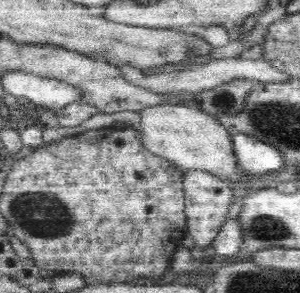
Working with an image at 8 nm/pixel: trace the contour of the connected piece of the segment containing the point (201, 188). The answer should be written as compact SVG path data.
M202 170L184 171L183 187L187 232L192 236L195 246L198 246L203 252L204 246L211 244L227 221L228 210L234 202L234 190L227 181Z

